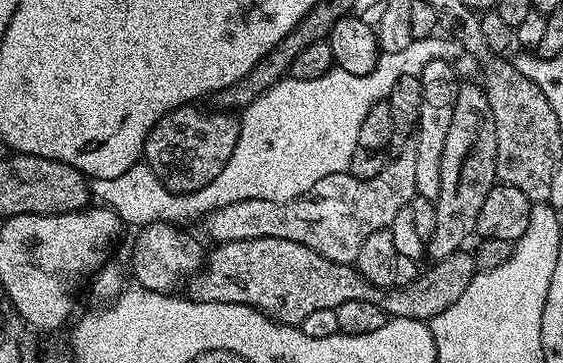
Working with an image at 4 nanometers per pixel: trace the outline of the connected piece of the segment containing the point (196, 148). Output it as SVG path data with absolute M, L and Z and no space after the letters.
M196 104L181 105L163 115L145 140L144 164L151 167L170 194L193 193L211 183L211 179L227 167L227 159L231 159L231 151L235 151L235 143L239 139L241 123L232 112L208 113L197 108L201 107Z

